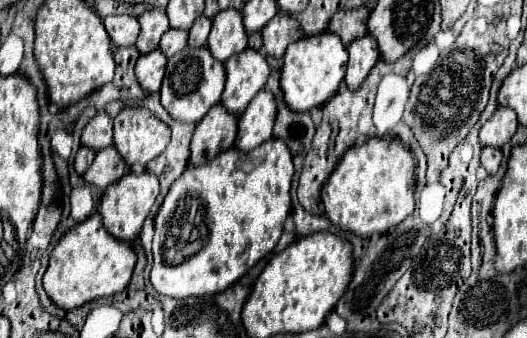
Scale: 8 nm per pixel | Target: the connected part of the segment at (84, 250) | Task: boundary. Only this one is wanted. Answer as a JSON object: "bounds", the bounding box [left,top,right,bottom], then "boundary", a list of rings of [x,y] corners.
{"bounds":[44,212,136,308],"boundary":[[[98,212],[90,214],[84,222],[70,228],[50,254],[50,264],[44,272],[44,290],[50,300],[60,308],[78,308],[90,300],[106,298],[122,292],[136,266],[136,254],[130,244],[116,240],[102,226]]]}

